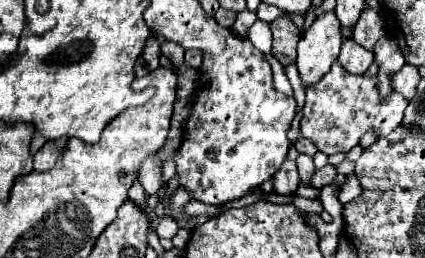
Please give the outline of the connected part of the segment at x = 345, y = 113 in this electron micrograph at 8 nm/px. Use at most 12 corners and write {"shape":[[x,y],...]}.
{"shape":[[339,61],[307,89],[301,135],[327,155],[389,135],[409,101]]}

